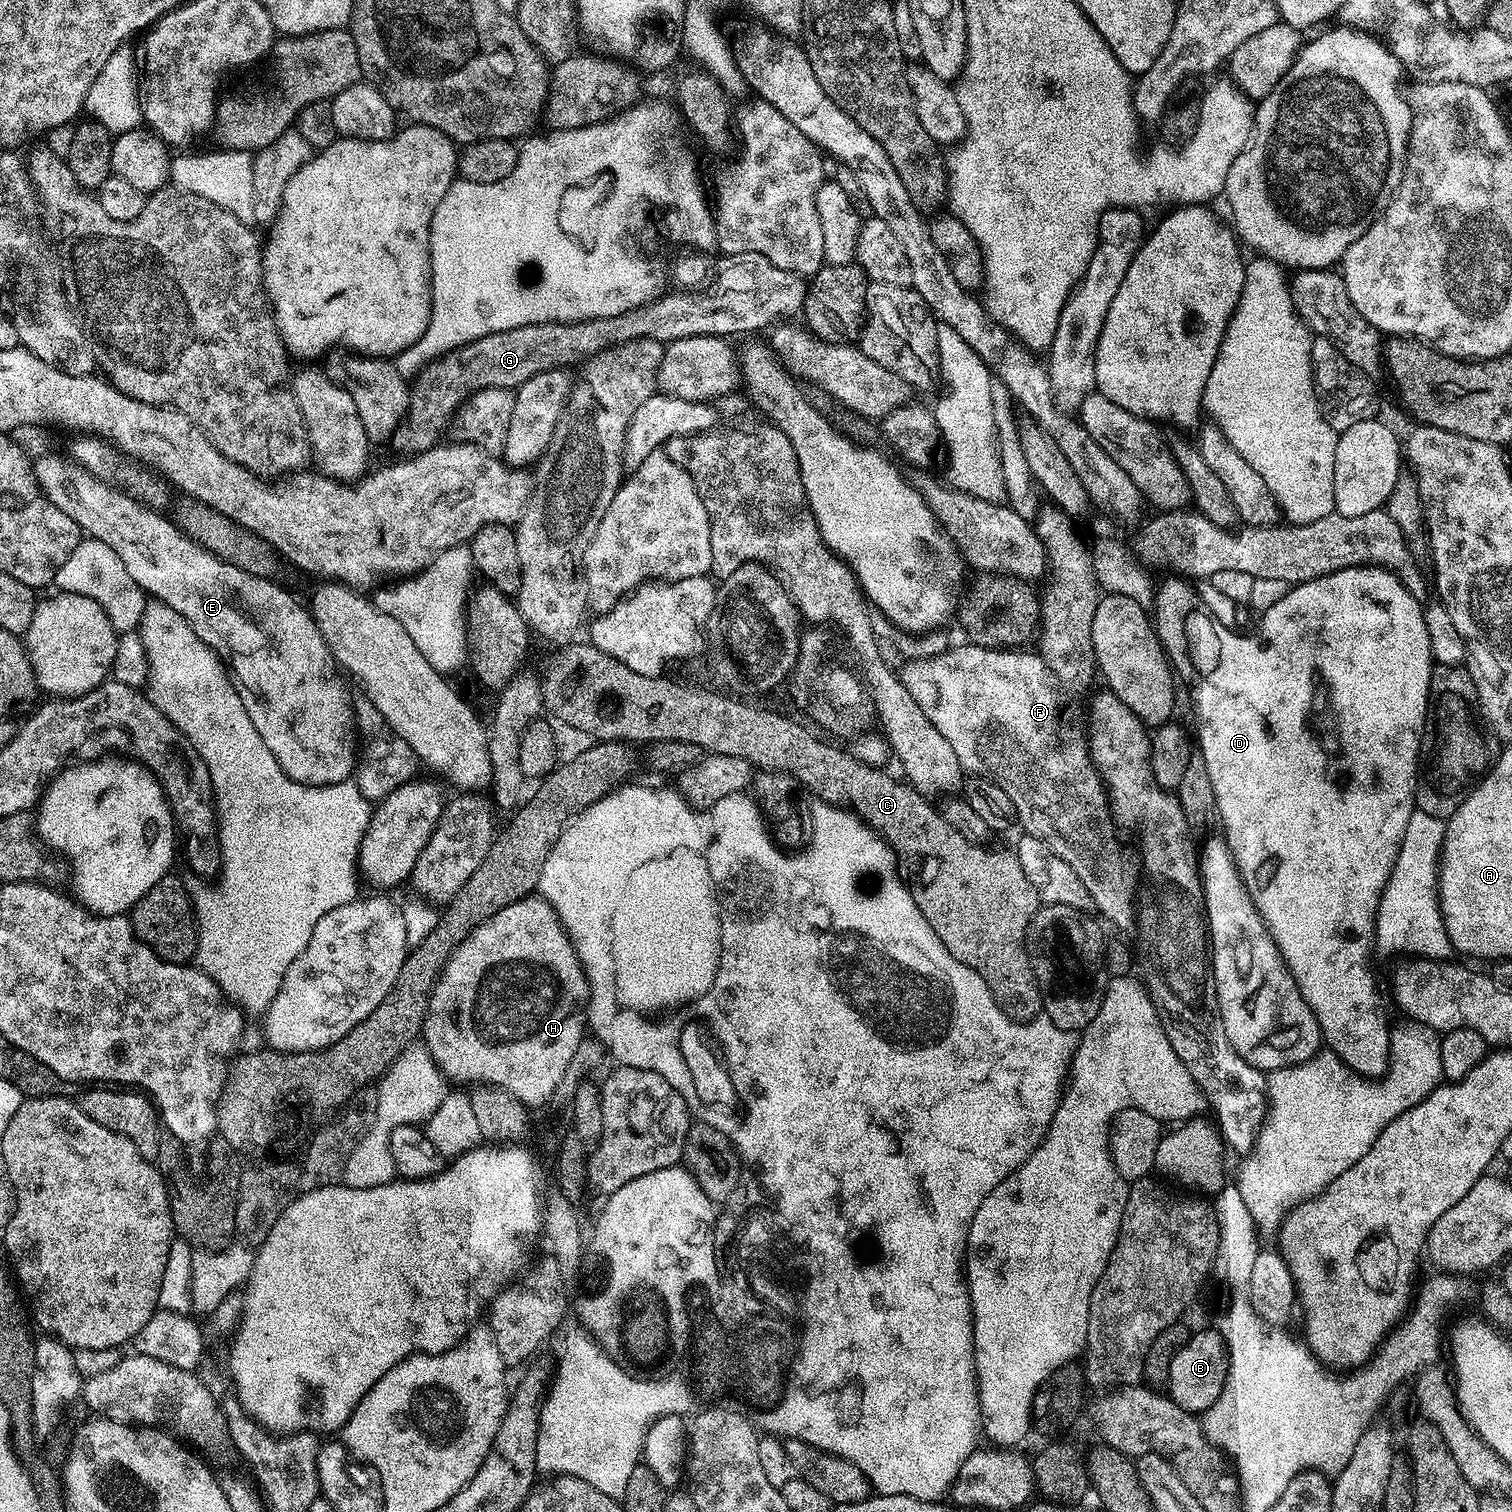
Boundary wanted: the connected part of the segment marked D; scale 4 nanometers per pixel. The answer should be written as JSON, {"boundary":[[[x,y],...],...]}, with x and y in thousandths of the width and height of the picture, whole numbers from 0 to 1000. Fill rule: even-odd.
{"boundary":[[[900,374],[899,376],[888,376],[884,378],[880,378],[879,381],[872,381],[863,386],[858,386],[851,390],[850,394],[847,394],[839,403],[836,405],[836,408],[833,410],[833,423],[827,423],[825,421],[819,421],[819,417],[808,414],[808,411],[806,411],[802,405],[799,404],[799,401],[795,398],[793,391],[790,388],[788,389],[785,383],[781,382],[780,380],[775,380],[773,384],[770,384],[764,387],[763,389],[763,415],[765,421],[770,427],[770,431],[772,432],[773,437],[776,440],[788,439],[788,442],[791,444],[791,453],[788,455],[788,463],[791,465],[791,476],[794,478],[794,492],[792,489],[792,497],[797,501],[798,511],[800,512],[800,518],[802,521],[804,528],[804,539],[807,539],[807,545],[808,552],[812,558],[812,561],[815,563],[817,572],[820,575],[820,579],[823,581],[826,591],[829,594],[831,601],[835,604],[837,612],[839,613],[839,617],[843,620],[843,623],[845,626],[857,651],[858,652],[861,660],[864,660],[864,663],[866,665],[866,668],[869,668],[869,672],[872,673],[872,679],[875,690],[877,691],[878,695],[882,696],[892,707],[897,711],[901,713],[915,712],[918,708],[918,700],[921,695],[921,683],[918,680],[918,669],[915,667],[915,661],[913,659],[913,656],[910,654],[910,646],[907,644],[907,630],[909,630],[909,625],[910,623],[910,601],[913,599],[913,592],[917,586],[917,583],[921,577],[922,570],[925,567],[925,562],[927,560],[927,554],[930,552],[930,544],[933,544],[933,538],[937,534],[937,517],[938,515],[938,509],[939,507],[939,491],[942,483],[942,478],[944,474],[944,460],[946,459],[946,452],[947,451],[947,445],[948,444],[948,437],[947,435],[947,430],[946,429],[946,419],[943,417],[943,409],[942,408],[942,402],[940,397],[935,396],[935,393],[933,393],[933,390],[930,390],[930,388],[927,386],[923,379],[915,374]],[[860,410],[873,410],[873,429],[868,434],[860,434],[860,426],[862,426],[865,423],[865,418],[862,415],[860,415]]]}

